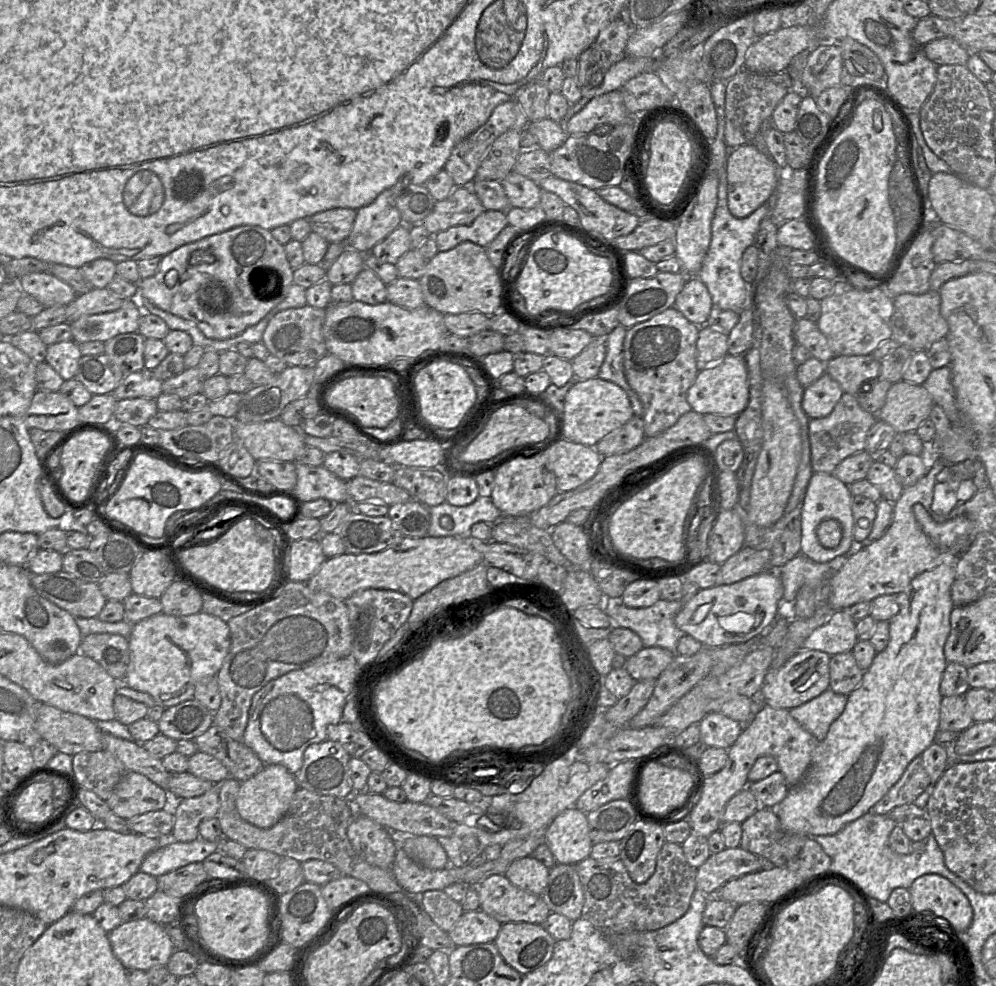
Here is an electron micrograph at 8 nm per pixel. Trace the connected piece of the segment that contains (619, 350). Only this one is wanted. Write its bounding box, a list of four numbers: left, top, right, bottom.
[597,325,644,418]

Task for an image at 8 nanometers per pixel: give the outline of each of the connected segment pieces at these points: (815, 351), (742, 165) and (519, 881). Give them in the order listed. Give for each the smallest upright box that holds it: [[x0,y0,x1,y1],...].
[[794,318,835,363],[727,144,780,218],[504,855,549,895]]

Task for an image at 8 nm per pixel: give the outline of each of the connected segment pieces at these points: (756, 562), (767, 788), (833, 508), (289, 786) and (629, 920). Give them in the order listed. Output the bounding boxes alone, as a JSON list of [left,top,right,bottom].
[[718,547,771,585],[749,771,789,808],[801,473,856,563],[236,764,297,828],[575,842,696,933]]

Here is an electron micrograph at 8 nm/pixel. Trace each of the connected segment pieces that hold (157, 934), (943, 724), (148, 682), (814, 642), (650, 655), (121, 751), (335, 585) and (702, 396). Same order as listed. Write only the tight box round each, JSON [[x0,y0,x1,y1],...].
[[108,917,175,970],[939,695,974,733],[122,612,230,709],[802,610,859,656],[625,647,675,681],[102,733,170,791],[306,537,483,600],[687,355,749,416]]

